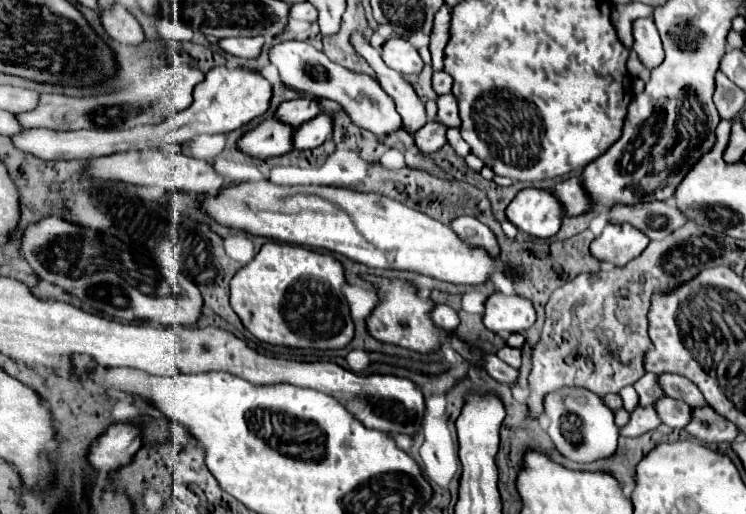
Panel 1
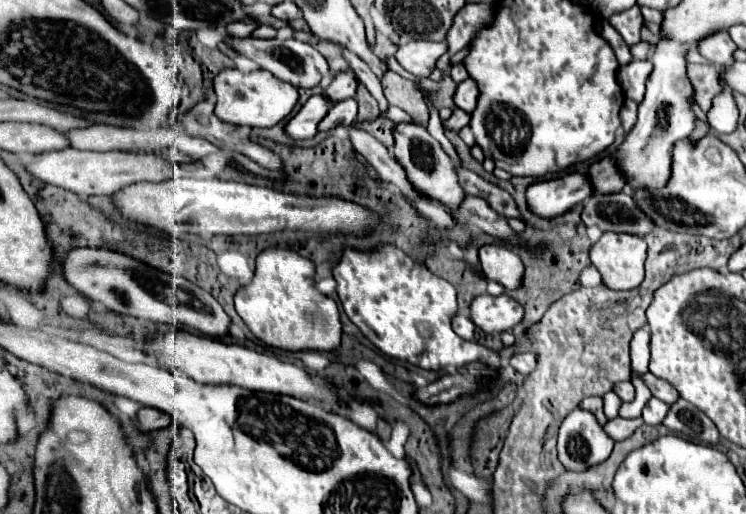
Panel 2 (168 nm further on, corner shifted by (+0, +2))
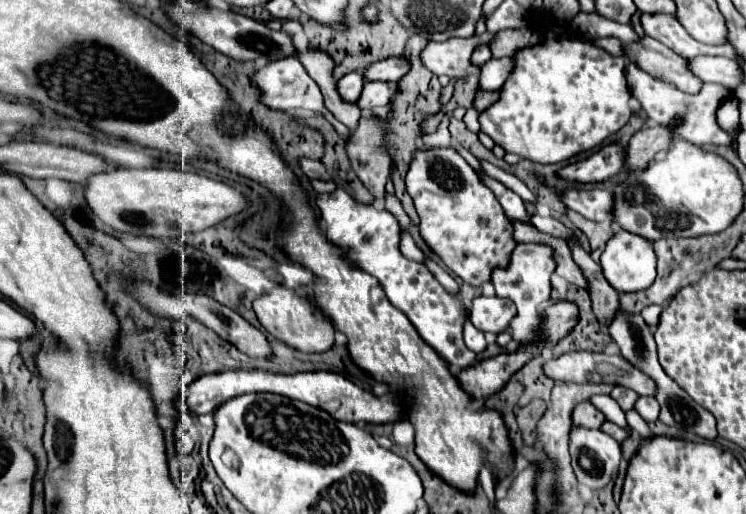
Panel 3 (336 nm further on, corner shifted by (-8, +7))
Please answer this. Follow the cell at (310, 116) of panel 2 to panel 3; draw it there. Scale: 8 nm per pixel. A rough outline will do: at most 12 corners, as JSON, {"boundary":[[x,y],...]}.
{"boundary":[[348,73],[336,83],[344,101],[354,103],[364,85],[362,73]]}

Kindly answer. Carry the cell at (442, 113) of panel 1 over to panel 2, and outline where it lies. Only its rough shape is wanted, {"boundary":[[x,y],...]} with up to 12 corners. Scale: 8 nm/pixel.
{"boundary":[[468,78],[458,84],[454,102],[472,112],[478,98],[476,82]]}

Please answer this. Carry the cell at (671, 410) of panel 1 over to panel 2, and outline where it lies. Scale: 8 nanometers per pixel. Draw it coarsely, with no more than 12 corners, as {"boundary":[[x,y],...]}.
{"boundary":[[650,398],[642,410],[646,424],[662,424],[670,404]]}

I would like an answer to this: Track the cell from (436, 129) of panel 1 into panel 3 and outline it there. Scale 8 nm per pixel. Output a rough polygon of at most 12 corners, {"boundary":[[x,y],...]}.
{"boundary":[[478,91],[472,105],[478,113],[496,101],[496,93]]}

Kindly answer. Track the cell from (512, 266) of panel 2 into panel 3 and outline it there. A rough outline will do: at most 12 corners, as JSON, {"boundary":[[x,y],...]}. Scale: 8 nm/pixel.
{"boundary":[[514,247],[492,271],[498,297],[516,303],[512,337],[538,337],[540,307],[550,299],[552,249]]}

